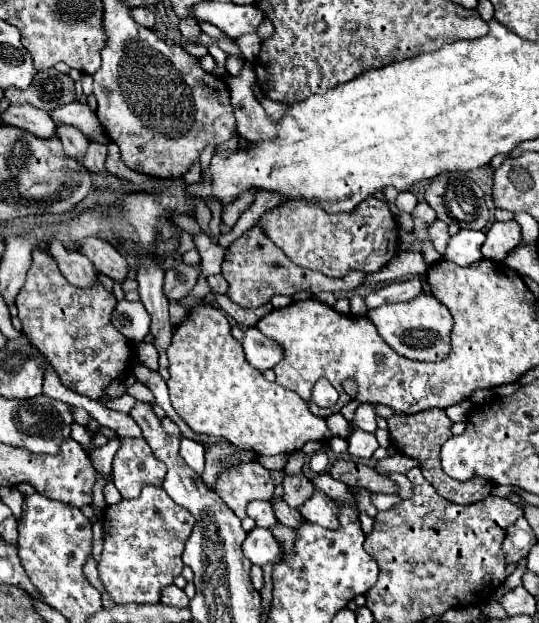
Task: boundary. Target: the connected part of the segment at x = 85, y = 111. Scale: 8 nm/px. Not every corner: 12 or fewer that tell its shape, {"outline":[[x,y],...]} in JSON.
{"outline":[[78,101],[50,117],[78,127],[90,141],[108,143],[94,111]]}

